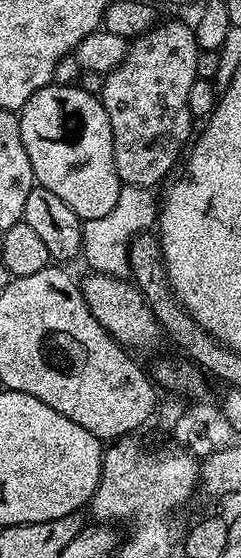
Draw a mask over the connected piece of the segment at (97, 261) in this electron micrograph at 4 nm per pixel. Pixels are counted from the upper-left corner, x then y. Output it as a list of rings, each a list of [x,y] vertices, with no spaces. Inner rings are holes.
[[[122,184],[115,208],[104,217],[91,218],[82,222],[81,250],[89,269],[95,273],[113,278],[126,278],[129,275],[129,243],[137,234],[150,230],[159,214],[159,201],[148,187]]]

